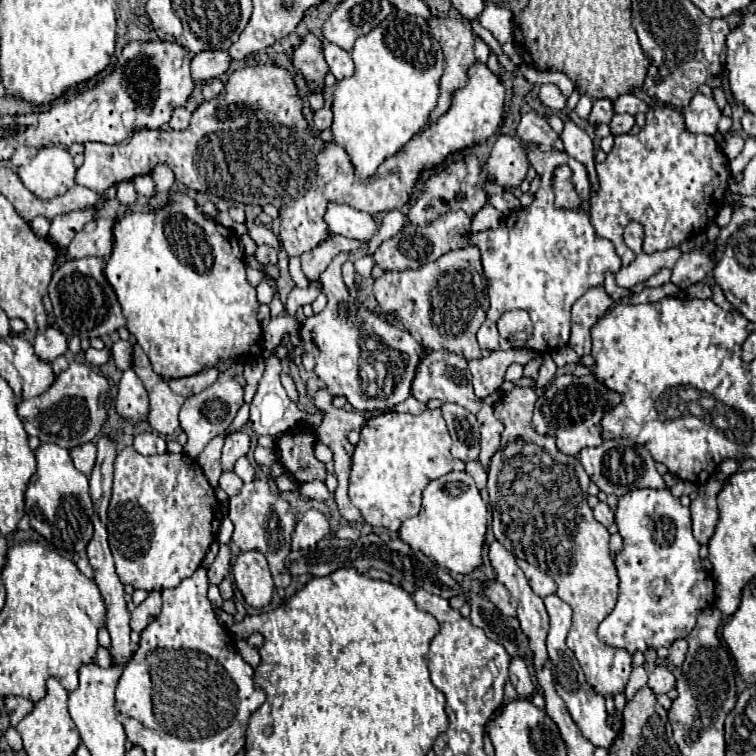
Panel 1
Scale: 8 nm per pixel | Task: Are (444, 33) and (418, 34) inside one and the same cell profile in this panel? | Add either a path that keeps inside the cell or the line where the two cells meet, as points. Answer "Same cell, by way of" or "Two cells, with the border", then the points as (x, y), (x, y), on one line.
Two cells, with the border (427, 19), (429, 31), (431, 31), (433, 39), (440, 43), (444, 55), (440, 95), (436, 108), (430, 114)

